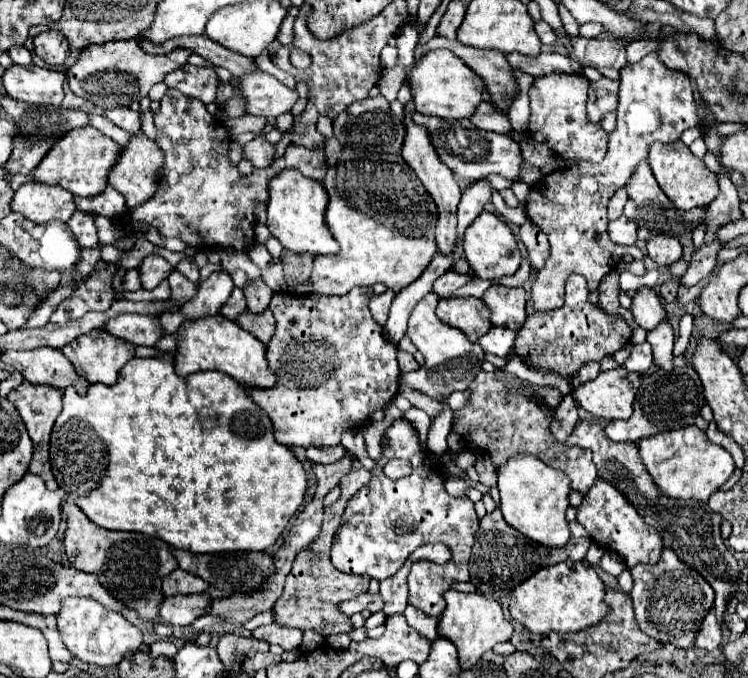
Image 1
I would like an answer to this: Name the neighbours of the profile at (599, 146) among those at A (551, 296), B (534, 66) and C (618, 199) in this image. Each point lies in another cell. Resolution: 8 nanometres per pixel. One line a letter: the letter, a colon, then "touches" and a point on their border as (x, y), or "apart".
A: touches (604, 156)
B: touches (560, 72)
C: apart

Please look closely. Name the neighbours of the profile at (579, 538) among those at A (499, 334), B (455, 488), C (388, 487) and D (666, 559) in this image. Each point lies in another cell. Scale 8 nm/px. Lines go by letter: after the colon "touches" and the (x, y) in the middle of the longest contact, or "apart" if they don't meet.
A: apart
B: apart
C: touches (471, 551)
D: apart

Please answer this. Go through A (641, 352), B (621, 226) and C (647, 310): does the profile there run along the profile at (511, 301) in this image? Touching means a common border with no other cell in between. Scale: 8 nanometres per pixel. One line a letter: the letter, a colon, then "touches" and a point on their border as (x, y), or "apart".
A: apart
B: apart
C: apart

